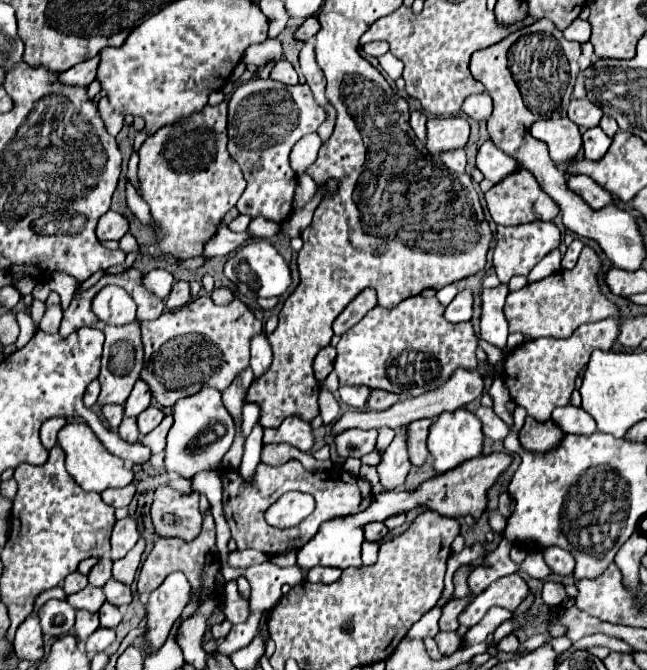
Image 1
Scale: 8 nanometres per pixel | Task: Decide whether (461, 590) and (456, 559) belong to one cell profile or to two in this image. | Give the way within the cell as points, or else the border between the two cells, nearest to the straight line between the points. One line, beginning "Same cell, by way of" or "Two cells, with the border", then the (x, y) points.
Two cells, with the border (454, 594), (454, 574), (460, 567), (469, 565)

